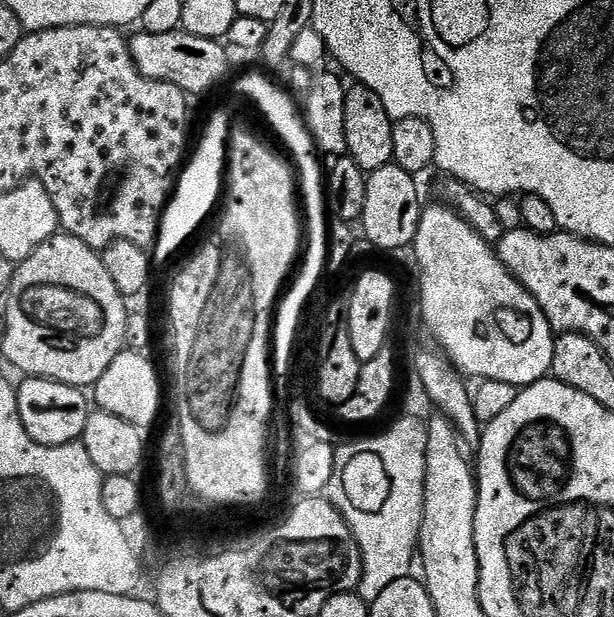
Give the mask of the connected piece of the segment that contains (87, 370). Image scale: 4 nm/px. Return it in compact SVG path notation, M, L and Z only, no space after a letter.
M57 234L49 238L42 246L38 246L34 250L34 254L30 254L25 260L19 261L15 265L16 273L11 273L10 283L6 293L8 305L4 308L4 356L17 368L18 371L24 372L25 377L37 376L38 378L46 378L54 382L62 382L69 384L81 390L94 386L98 382L98 378L102 378L102 374L106 374L106 370L110 366L110 362L114 362L114 358L118 358L118 354L125 351L126 345L126 322L130 315L130 308L127 308L126 297L120 293L118 286L114 286L114 278L110 278L110 274L106 271L104 265L104 257L97 249L86 246L86 242L82 242L78 238L67 234Z

